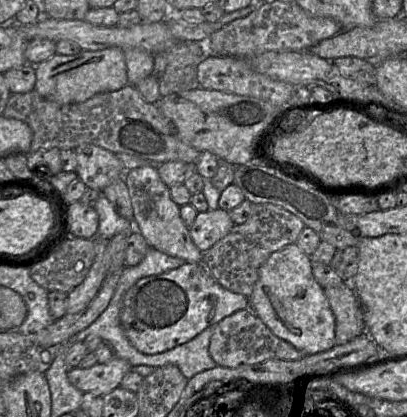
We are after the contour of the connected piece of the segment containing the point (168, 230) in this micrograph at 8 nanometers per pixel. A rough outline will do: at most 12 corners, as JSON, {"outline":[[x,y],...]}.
{"outline":[[157,166],[125,172],[150,248],[202,264]]}

